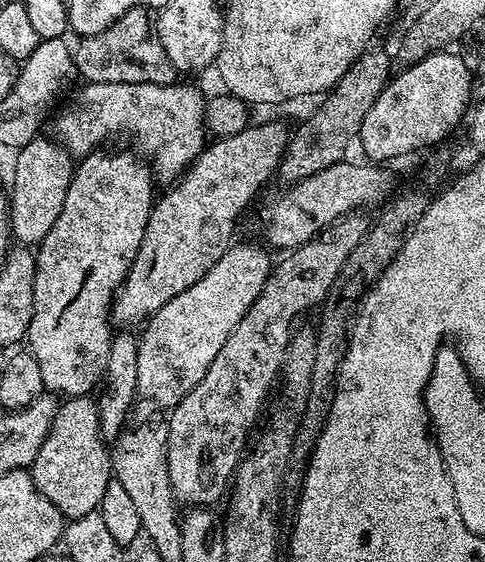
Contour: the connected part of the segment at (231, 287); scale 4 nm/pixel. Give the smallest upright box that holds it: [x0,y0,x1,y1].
[136,244,272,411]

